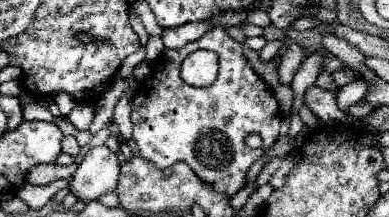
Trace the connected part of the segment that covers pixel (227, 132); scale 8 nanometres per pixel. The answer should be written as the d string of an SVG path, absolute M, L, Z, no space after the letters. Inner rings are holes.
M221 27L211 29L201 39L181 49L165 51L161 55L161 69L153 75L157 77L147 77L133 99L131 123L139 155L159 169L183 161L213 191L233 197L243 187L251 163L279 137L281 113L271 87L251 69L241 53L241 45ZM197 49L209 49L219 55L219 77L205 89L187 85L179 75L183 59ZM251 131L257 131L263 139L257 149L249 149L243 143L245 135Z

